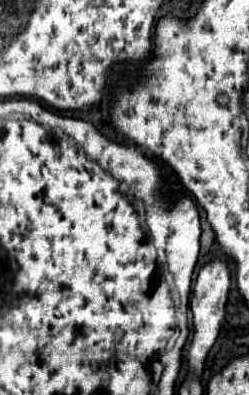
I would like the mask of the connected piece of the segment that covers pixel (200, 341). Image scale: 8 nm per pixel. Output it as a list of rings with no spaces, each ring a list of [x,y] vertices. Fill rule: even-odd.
[[[212,259],[210,263],[206,263],[194,283],[194,291],[190,295],[190,311],[192,311],[192,325],[194,325],[194,337],[188,349],[188,369],[196,371],[198,375],[202,375],[202,367],[206,361],[208,351],[212,349],[218,333],[220,333],[220,325],[224,321],[224,313],[226,313],[226,301],[228,301],[228,291],[230,291],[230,267],[226,259]]]

